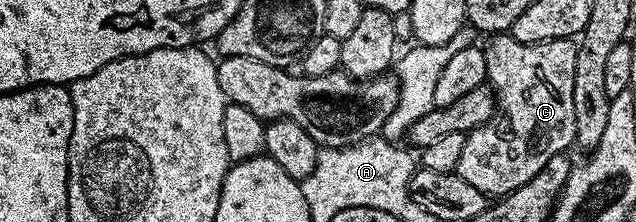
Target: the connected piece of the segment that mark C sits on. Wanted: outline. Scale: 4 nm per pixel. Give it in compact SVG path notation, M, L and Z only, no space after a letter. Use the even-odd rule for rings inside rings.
M510 32L493 34L482 47L487 61L487 82L495 91L495 114L467 135L455 173L477 192L498 200L529 184L549 160L558 154L567 154L575 146L573 124L573 68L577 68L577 45L570 38L554 38L548 42L522 42Z

